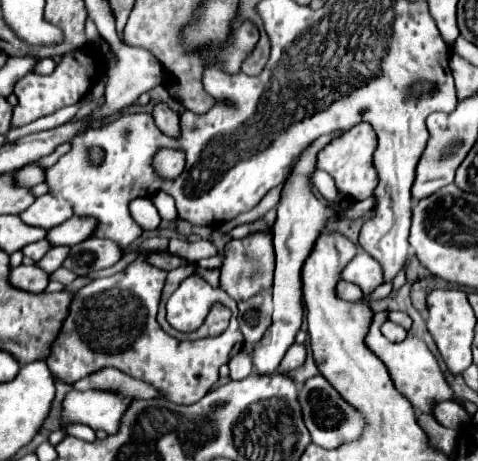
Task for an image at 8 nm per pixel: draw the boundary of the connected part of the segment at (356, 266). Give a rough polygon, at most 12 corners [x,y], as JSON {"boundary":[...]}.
{"boundary":[[360,250],[342,272],[368,296],[384,282],[380,264]]}

